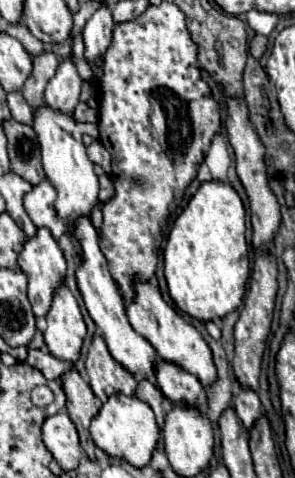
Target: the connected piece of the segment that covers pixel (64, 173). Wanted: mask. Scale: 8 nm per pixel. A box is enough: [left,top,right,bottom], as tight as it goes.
[32,106,98,262]

